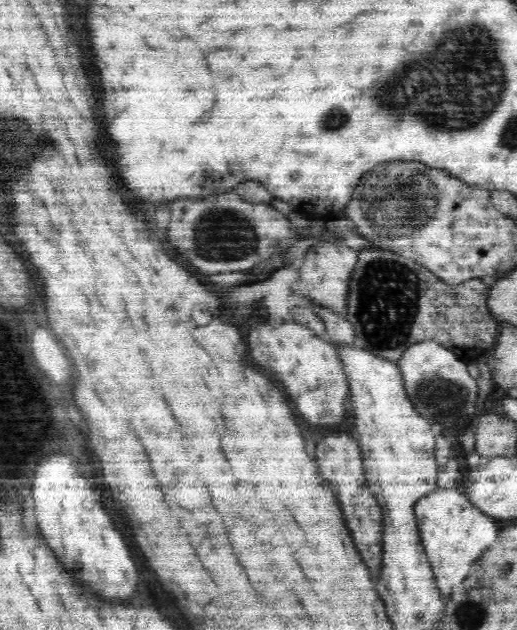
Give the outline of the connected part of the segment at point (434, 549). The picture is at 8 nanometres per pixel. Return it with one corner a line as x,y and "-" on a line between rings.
438,488
416,502
415,513
420,539
440,593
447,599
457,584
461,584
469,566
475,562
492,544
499,530
495,519
481,514
460,488
442,490

